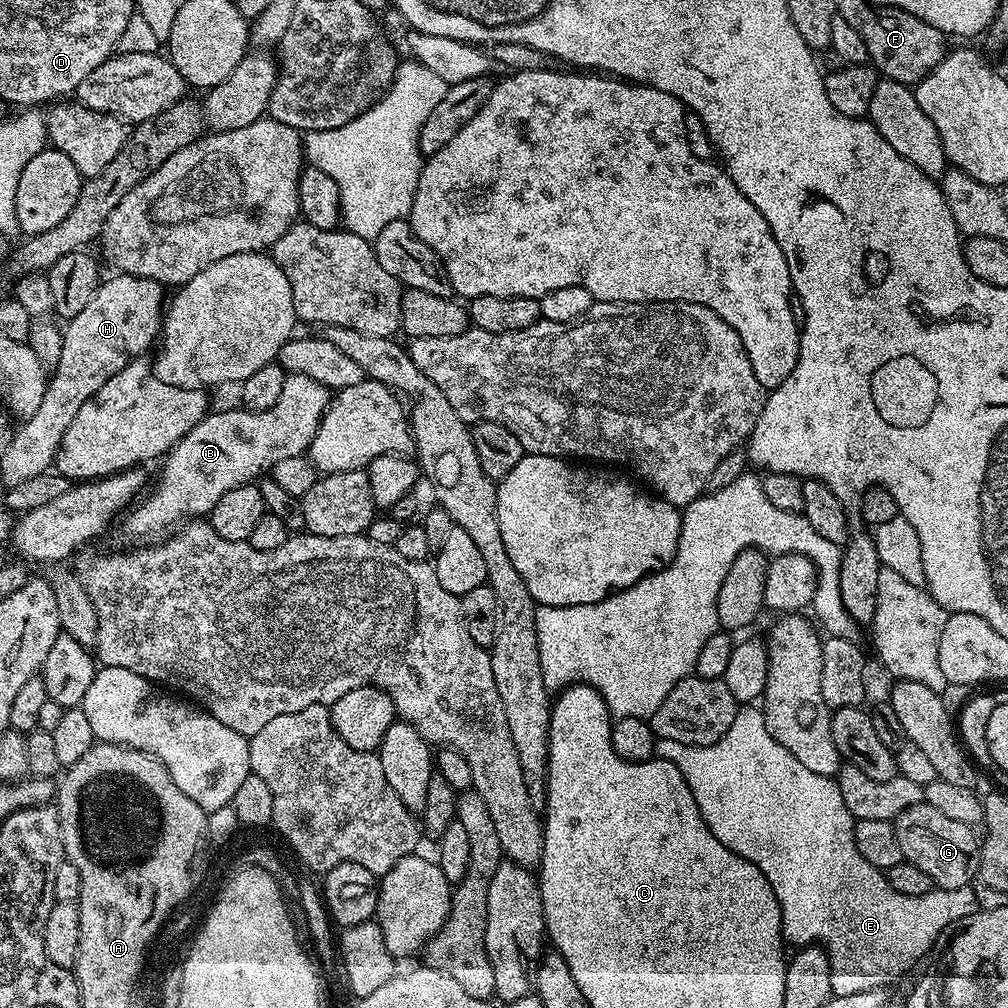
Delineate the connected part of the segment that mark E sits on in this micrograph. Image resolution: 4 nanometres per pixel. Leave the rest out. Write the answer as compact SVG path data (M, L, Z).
M741 707L736 713L730 730L726 730L724 737L710 746L694 746L693 744L679 744L673 740L660 740L657 743L655 755L661 760L674 762L674 766L678 766L678 770L682 770L682 778L686 778L686 786L690 786L690 794L694 794L694 802L698 802L698 810L702 810L702 818L708 829L714 834L714 838L718 838L718 842L722 842L722 846L734 850L734 854L754 862L754 866L758 866L758 870L762 870L762 874L766 874L766 882L770 882L770 886L774 890L774 898L778 898L780 930L783 939L789 945L795 946L812 946L817 942L822 945L832 967L832 994L834 996L858 994L862 990L888 986L891 980L898 979L911 964L918 963L928 951L931 953L937 947L936 939L940 935L943 937L952 925L959 924L962 918L978 911L975 887L972 886L958 890L933 887L932 891L917 896L898 894L898 890L894 890L894 886L888 884L887 875L881 869L870 866L870 862L866 862L866 858L862 858L862 854L858 854L854 842L856 821L852 819L850 810L846 810L846 801L842 799L842 790L838 790L835 779L822 774L814 774L814 770L802 766L802 762L798 762L798 758L794 758L794 754L790 754L790 750L786 750L786 746L779 744L770 734L770 730L766 730L764 714L759 707Z

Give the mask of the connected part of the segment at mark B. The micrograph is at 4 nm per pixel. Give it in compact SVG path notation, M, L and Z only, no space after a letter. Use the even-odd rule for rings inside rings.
M290 372L284 377L282 395L279 396L278 402L274 402L274 406L270 406L270 410L249 412L236 407L237 409L232 408L229 412L209 411L208 415L198 422L198 426L194 426L194 430L183 436L172 451L163 457L164 469L161 470L156 485L155 480L151 485L152 493L150 488L139 503L123 513L119 521L121 534L128 540L136 540L132 542L148 542L153 538L163 537L164 528L172 530L193 518L207 517L214 510L218 498L226 494L226 490L234 490L234 486L239 484L253 483L261 474L267 473L275 464L282 462L282 458L305 455L329 403L330 389L322 386L322 382L306 378L306 374Z

